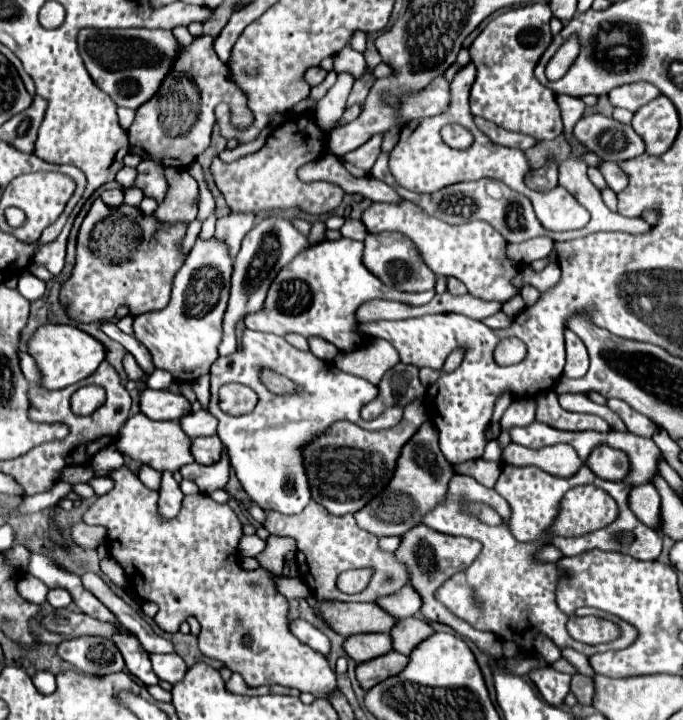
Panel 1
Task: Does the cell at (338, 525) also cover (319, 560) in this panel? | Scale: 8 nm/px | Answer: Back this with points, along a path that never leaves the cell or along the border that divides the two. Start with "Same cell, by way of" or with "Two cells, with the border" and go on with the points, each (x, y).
Same cell, by way of (322, 550)

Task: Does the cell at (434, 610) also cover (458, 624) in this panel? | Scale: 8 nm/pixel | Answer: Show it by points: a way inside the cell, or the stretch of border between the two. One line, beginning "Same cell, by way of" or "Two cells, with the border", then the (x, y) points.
Same cell, by way of (454, 621)

